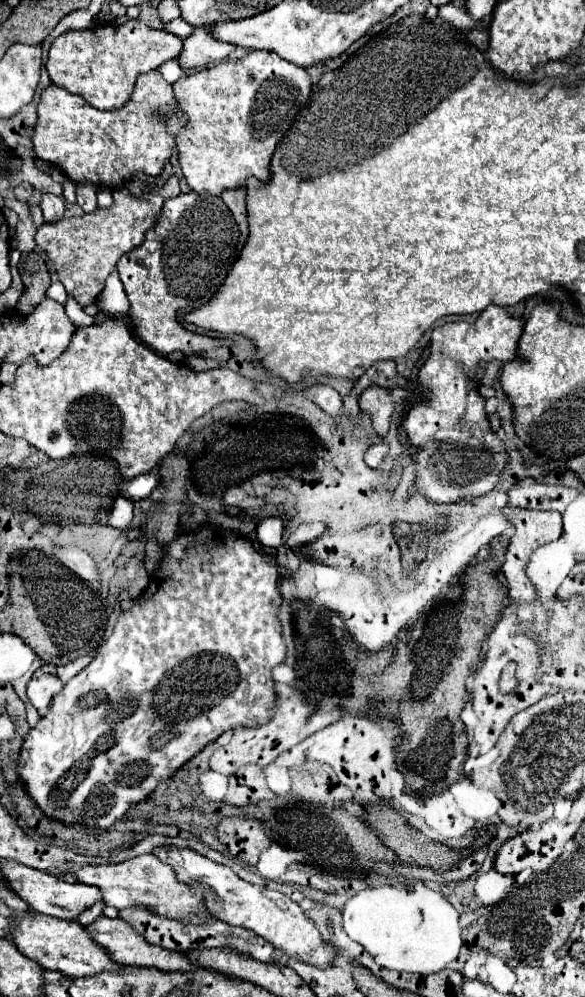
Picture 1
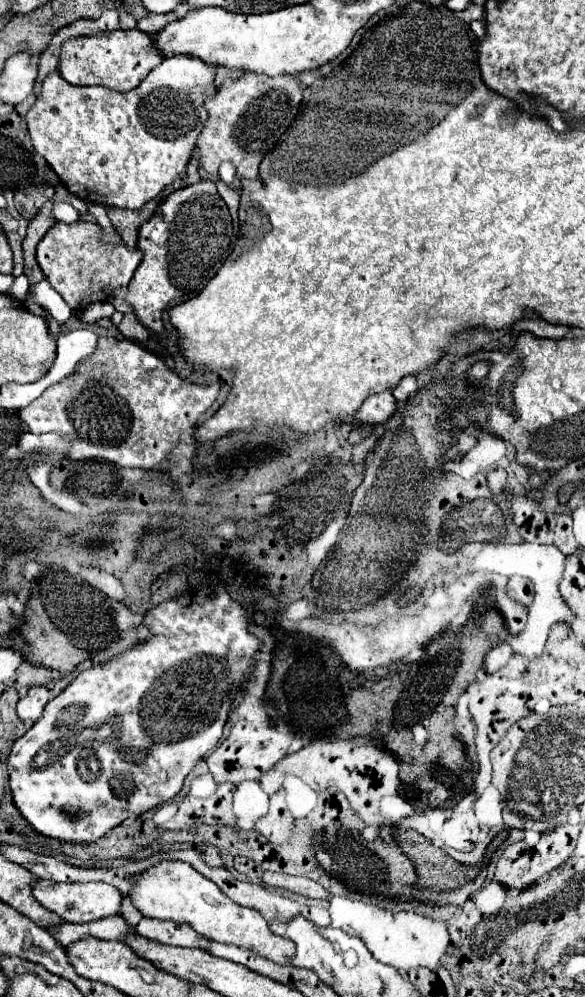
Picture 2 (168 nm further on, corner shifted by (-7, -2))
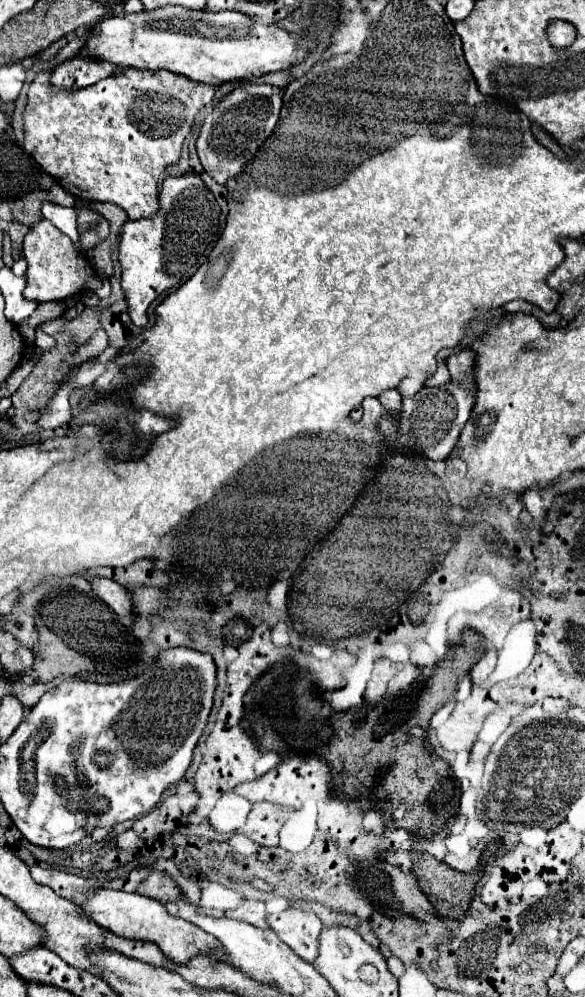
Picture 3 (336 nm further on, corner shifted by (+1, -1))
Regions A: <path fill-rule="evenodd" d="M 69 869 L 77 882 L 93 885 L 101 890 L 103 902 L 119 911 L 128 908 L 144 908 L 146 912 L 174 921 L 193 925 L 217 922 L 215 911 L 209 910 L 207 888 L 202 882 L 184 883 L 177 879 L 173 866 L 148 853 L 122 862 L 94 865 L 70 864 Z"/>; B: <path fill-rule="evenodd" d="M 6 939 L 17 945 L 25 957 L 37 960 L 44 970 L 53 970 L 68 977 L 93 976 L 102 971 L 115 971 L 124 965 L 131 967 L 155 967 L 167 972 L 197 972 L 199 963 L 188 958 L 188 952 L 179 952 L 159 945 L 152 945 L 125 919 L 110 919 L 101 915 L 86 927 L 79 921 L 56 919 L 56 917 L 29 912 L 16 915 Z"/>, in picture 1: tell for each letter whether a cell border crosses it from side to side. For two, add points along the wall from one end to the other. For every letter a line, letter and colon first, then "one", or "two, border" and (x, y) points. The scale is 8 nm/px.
A: one
B: two, border (85, 927), (86, 932), (103, 946), (121, 966)

